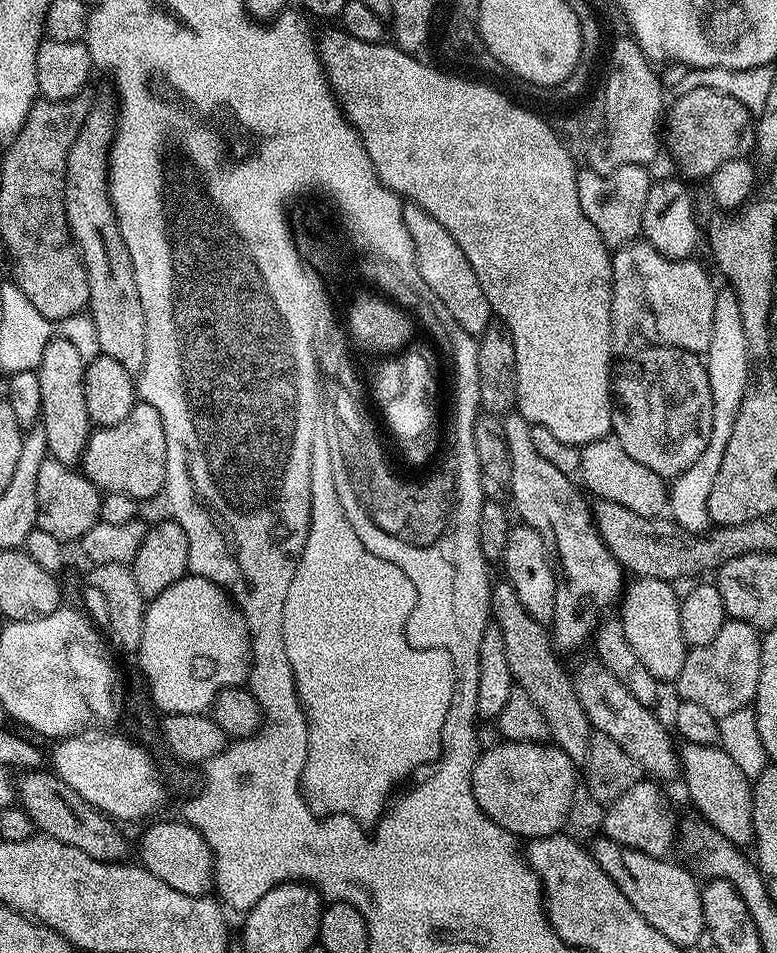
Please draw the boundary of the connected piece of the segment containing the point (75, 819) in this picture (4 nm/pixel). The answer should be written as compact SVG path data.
M28 770L24 777L16 780L16 794L19 807L30 814L37 833L58 838L58 842L66 842L66 846L74 846L74 850L82 850L82 854L90 854L90 858L101 860L107 864L114 864L125 859L128 852L128 840L120 833L121 825L117 821L107 817L78 790L70 790L62 778L58 778L51 770L36 772Z

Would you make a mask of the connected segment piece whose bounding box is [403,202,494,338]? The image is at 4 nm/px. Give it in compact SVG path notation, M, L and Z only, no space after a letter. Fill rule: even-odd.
M411 202L405 203L403 209L410 238L414 238L414 258L418 274L422 274L423 287L436 295L435 303L444 304L446 310L454 314L454 322L458 322L466 334L477 338L483 336L489 324L493 323L494 313L490 302L486 302L486 294L482 294L474 266L470 266L466 254L462 254L462 246L458 246L458 242L454 242L454 234L450 234L450 230L446 230L438 218L430 218L426 210Z

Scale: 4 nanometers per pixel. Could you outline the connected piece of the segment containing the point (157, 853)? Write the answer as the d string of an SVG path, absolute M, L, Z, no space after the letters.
M183 819L160 820L157 824L149 823L140 836L139 863L154 878L162 878L166 886L178 890L178 894L190 896L206 896L213 891L214 877L216 875L216 858L198 828Z

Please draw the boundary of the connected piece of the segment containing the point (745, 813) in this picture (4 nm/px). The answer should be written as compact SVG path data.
M681 743L678 748L682 781L688 787L688 796L700 811L699 819L734 845L751 845L752 834L752 785L746 774L738 770L734 758L717 745L698 746Z

